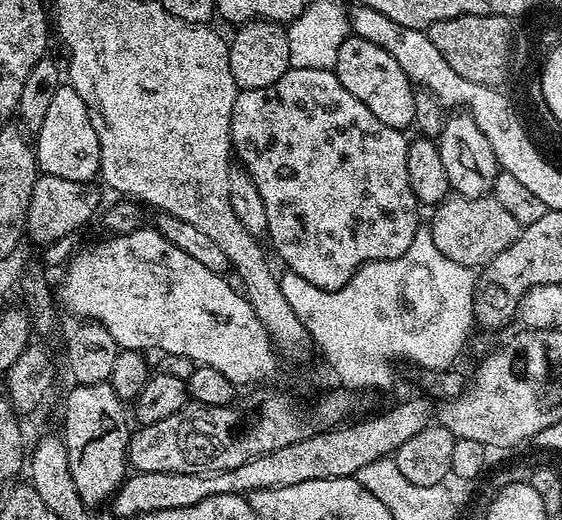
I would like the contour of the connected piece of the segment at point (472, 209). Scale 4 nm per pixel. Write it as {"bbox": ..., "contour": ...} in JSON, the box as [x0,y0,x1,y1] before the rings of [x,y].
{"bbox":[430,194,522,270],"contour":[[[455,194],[435,205],[430,221],[434,246],[446,254],[458,266],[479,270],[490,263],[506,246],[520,237],[522,226],[495,198],[489,194],[478,198],[466,198]]]}

